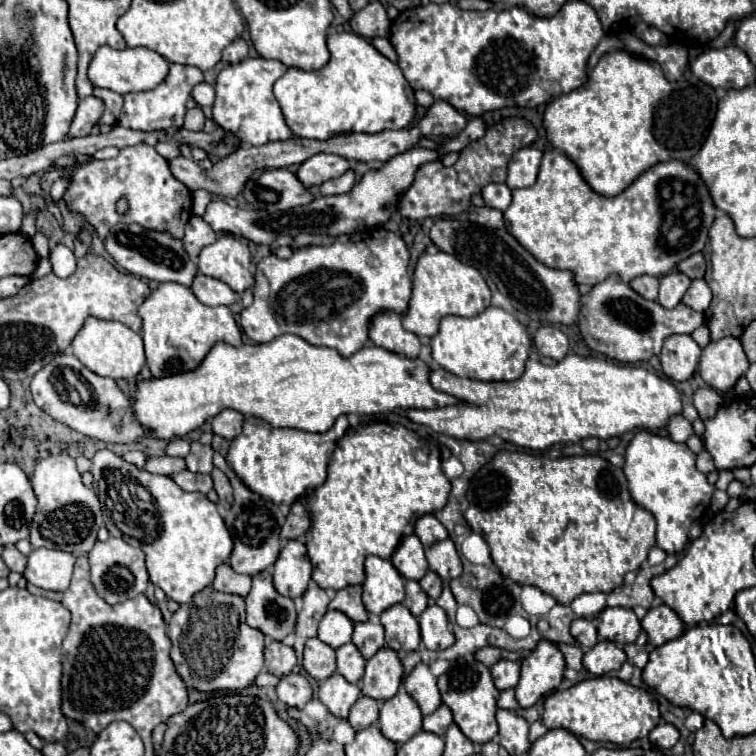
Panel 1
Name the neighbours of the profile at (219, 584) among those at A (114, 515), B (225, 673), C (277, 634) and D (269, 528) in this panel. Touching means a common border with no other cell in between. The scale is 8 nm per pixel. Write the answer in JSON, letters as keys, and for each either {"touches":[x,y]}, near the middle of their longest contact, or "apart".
{"A":{"touches":[215,569]},"B":{"touches":[227,592]},"C":{"touches":[250,586]},"D":{"touches":[237,572]}}

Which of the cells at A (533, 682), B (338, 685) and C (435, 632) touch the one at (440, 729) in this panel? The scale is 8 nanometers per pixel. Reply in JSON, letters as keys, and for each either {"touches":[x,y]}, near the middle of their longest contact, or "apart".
{"A":"apart","B":"apart","C":"apart"}

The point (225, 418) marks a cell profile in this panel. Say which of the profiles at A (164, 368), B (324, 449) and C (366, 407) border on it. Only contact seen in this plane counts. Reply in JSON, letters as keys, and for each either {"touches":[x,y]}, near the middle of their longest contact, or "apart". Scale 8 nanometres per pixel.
{"A":"apart","B":{"touches":[242,428]},"C":{"touches":[228,408]}}

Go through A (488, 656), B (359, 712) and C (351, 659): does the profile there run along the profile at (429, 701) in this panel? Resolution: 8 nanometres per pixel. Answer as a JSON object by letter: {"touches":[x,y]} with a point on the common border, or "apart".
{"A":"apart","B":"apart","C":"apart"}

